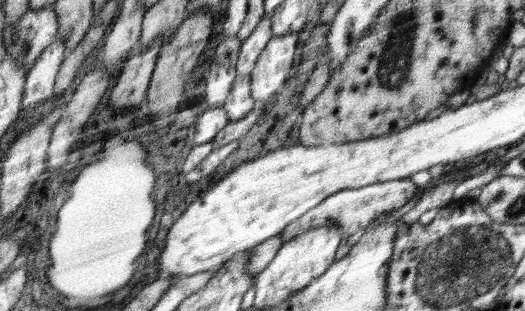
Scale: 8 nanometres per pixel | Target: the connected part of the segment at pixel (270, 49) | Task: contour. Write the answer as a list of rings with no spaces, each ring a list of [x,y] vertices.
[[[295,34],[270,37],[249,74],[251,97],[255,102],[267,100],[287,80],[287,72],[293,64],[295,46]]]

